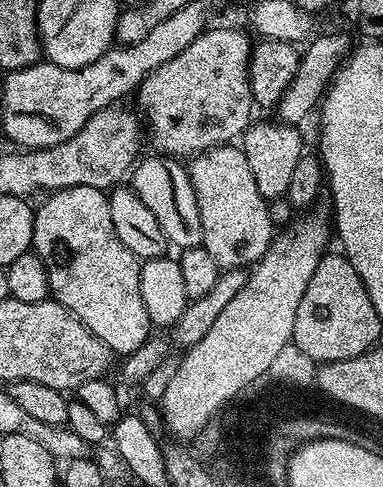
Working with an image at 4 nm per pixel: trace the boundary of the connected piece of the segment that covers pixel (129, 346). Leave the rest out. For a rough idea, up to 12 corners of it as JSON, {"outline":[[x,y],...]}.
{"outline":[[98,187],[53,191],[32,247],[51,298],[117,356],[150,339],[141,260]]}

